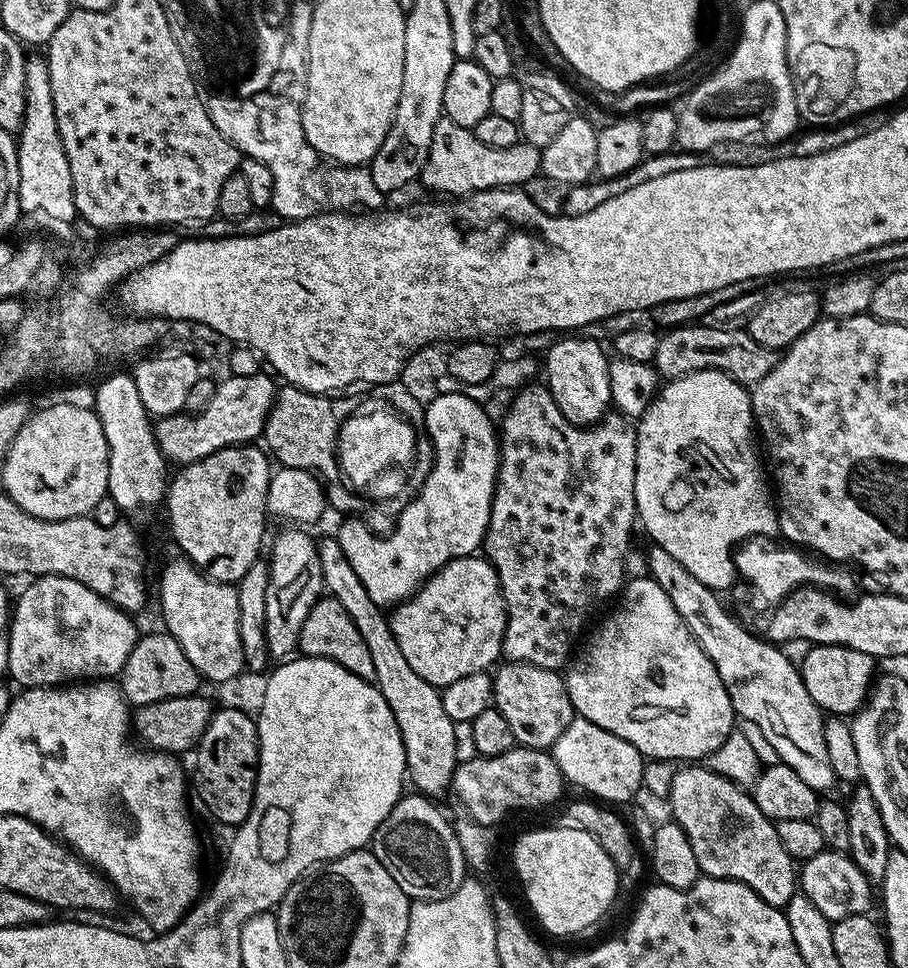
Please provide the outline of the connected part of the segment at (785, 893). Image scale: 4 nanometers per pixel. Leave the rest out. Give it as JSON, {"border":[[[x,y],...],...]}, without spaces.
{"border":[[[684,766],[675,773],[666,797],[672,807],[671,819],[690,838],[694,858],[705,876],[719,880],[737,880],[770,906],[787,909],[798,892],[798,868],[778,839],[773,821],[758,810],[751,795],[727,775],[704,766]]]}

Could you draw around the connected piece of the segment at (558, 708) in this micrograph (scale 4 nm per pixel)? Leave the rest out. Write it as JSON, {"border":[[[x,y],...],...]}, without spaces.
{"border":[[[504,662],[495,669],[491,679],[491,703],[502,714],[502,718],[506,718],[506,723],[510,725],[510,730],[514,730],[517,745],[548,750],[551,749],[554,742],[558,742],[558,738],[562,738],[562,730],[566,730],[566,726],[570,726],[570,722],[574,719],[574,713],[570,702],[570,694],[568,693],[568,685],[565,677],[559,671],[534,666],[533,664]]]}

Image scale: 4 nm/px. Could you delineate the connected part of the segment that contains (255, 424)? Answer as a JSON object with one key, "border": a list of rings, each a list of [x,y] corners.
{"border":[[[264,370],[249,376],[229,375],[227,379],[217,383],[214,398],[200,412],[161,416],[155,421],[156,442],[165,460],[176,466],[193,464],[223,448],[250,444],[263,437],[264,423],[278,391],[277,381]]]}

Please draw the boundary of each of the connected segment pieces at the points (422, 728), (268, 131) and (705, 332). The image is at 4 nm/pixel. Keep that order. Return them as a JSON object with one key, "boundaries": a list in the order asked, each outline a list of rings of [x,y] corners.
{"boundaries":[[[[329,534],[317,543],[318,562],[322,566],[322,578],[325,589],[350,614],[350,622],[358,626],[358,634],[370,649],[370,658],[374,661],[374,681],[382,698],[386,698],[386,706],[390,706],[390,714],[394,714],[394,722],[398,722],[398,734],[402,734],[402,746],[406,754],[406,776],[417,793],[429,798],[437,798],[452,786],[452,775],[458,763],[456,756],[456,730],[458,724],[446,714],[443,706],[441,689],[436,688],[426,678],[418,678],[414,674],[410,662],[402,655],[398,647],[398,638],[394,638],[392,625],[385,609],[366,594],[366,586],[362,586],[362,578],[354,574],[354,566],[342,554],[342,546],[335,535]]],[[[208,94],[204,96],[204,105],[210,114],[210,122],[218,126],[218,130],[233,144],[247,159],[262,162],[262,166],[270,169],[274,174],[274,198],[270,208],[277,212],[285,222],[305,220],[313,215],[312,196],[308,193],[308,179],[316,168],[318,157],[314,146],[306,142],[306,130],[302,130],[302,118],[296,116],[295,109],[291,109],[272,100],[272,97],[252,96],[221,96]]],[[[691,322],[681,327],[667,329],[660,336],[654,367],[661,377],[675,378],[691,372],[701,372],[707,368],[716,368],[730,378],[745,386],[755,386],[774,370],[780,361],[781,353],[774,348],[754,342],[747,330],[740,332],[736,326],[715,327],[704,322]]]]}

